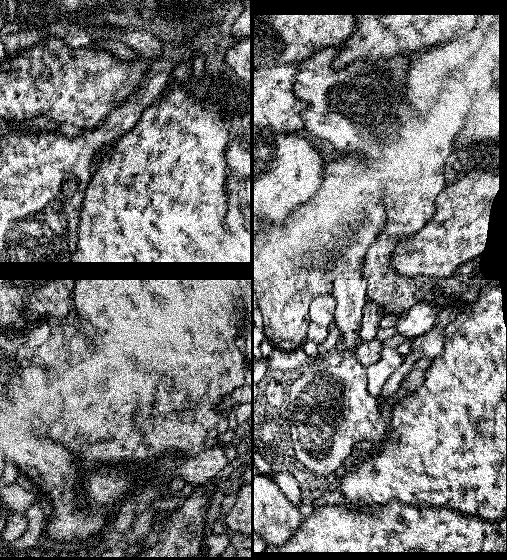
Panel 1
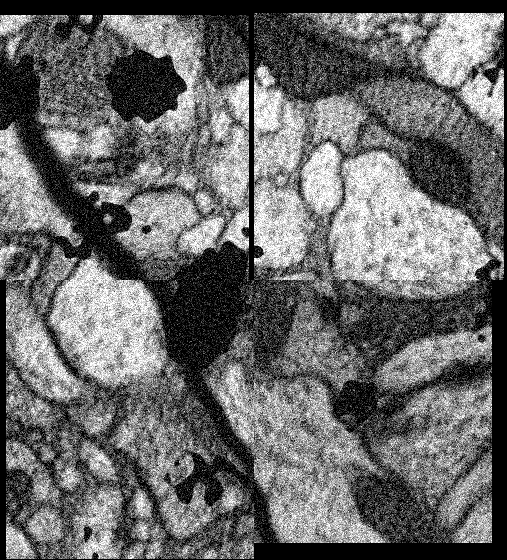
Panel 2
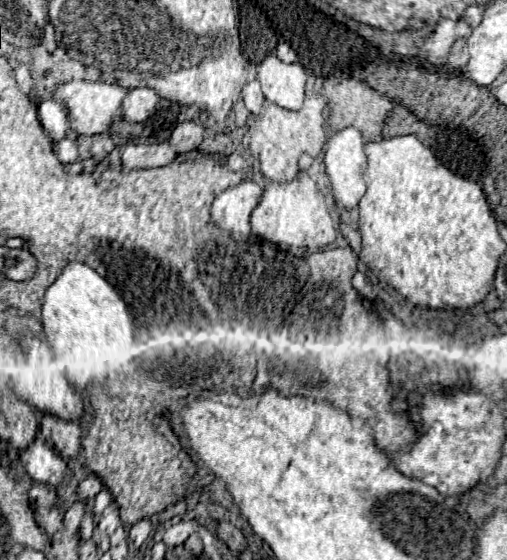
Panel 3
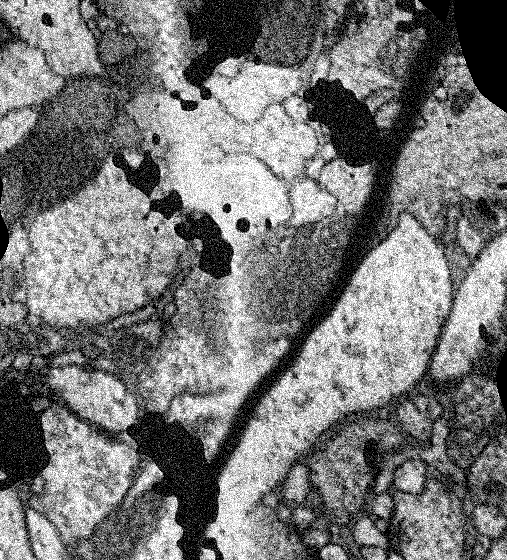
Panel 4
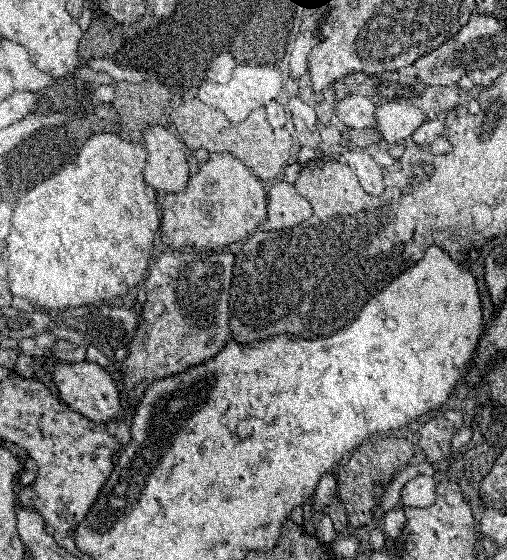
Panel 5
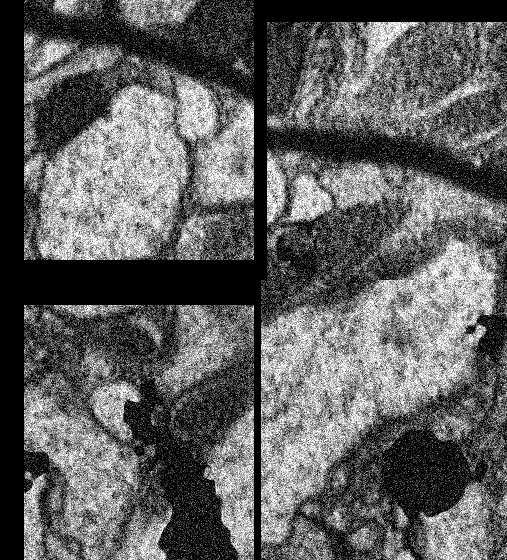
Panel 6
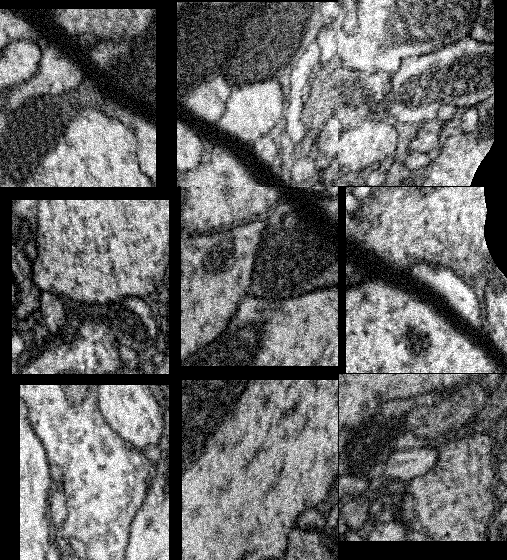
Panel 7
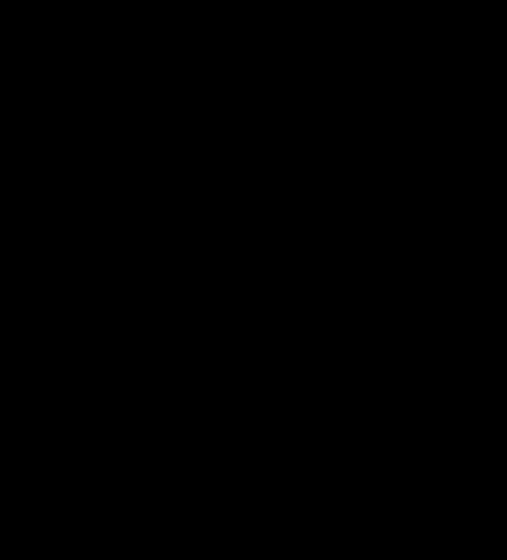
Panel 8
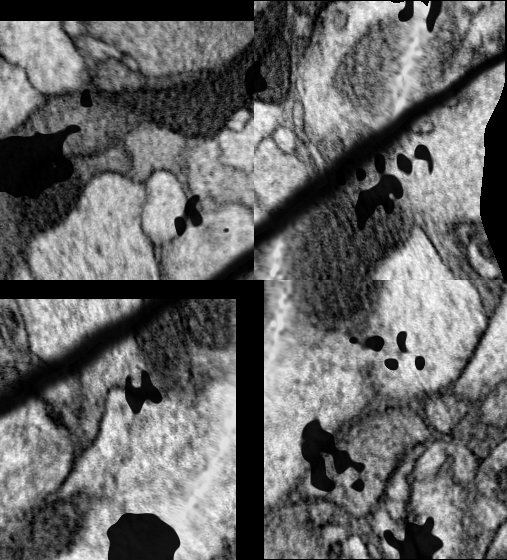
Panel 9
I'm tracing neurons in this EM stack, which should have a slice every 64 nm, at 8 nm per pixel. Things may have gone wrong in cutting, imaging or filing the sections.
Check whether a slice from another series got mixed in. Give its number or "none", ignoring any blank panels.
1

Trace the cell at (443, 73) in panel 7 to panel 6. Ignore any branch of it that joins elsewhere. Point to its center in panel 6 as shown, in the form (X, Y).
(484, 109)

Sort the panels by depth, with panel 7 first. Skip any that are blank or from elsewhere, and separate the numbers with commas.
7, 6, 5, 4, 9, 2, 3

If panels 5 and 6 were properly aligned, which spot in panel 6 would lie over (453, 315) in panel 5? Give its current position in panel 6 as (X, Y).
(467, 292)

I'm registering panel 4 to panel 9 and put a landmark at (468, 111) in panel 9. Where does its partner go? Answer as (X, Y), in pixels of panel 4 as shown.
(464, 107)

